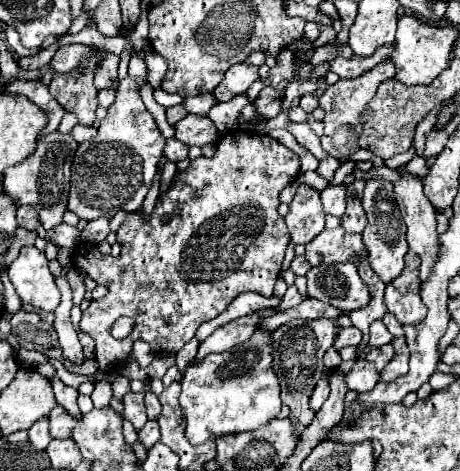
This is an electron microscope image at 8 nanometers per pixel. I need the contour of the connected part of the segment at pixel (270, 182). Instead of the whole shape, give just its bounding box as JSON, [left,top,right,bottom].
[71,130,299,370]

